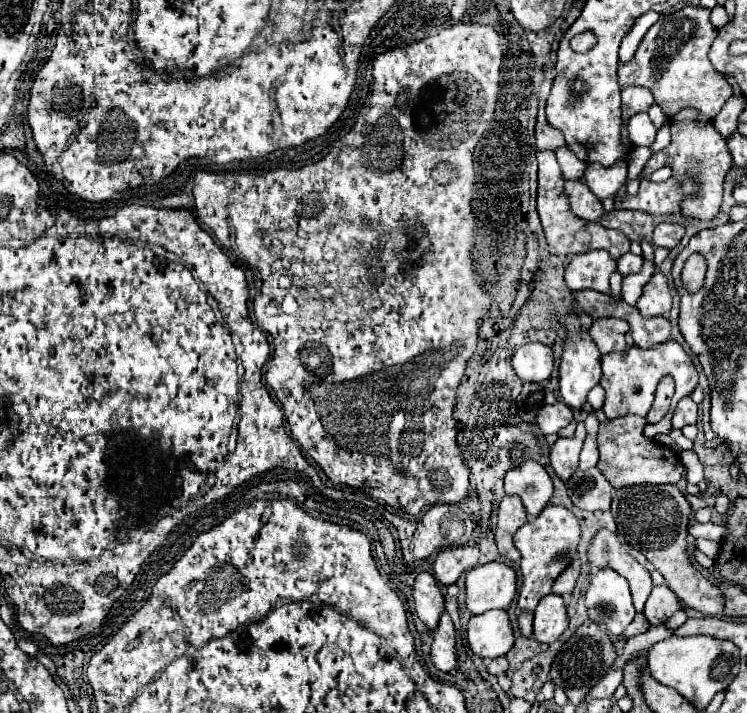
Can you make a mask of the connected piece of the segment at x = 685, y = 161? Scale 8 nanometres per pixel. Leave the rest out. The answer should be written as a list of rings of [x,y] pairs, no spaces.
[[[684,107],[680,109],[674,117],[670,117],[670,144],[666,149],[654,153],[650,157],[650,161],[644,165],[644,175],[652,175],[656,169],[664,167],[664,165],[672,165],[674,175],[684,179],[686,173],[690,171],[692,175],[696,175],[700,179],[700,193],[696,199],[688,199],[684,201],[682,207],[682,215],[688,223],[700,223],[700,221],[712,221],[718,211],[720,211],[720,203],[722,203],[722,187],[724,187],[724,177],[730,171],[728,167],[728,145],[726,139],[714,129],[712,121],[706,119],[700,111],[692,109],[692,107]]]

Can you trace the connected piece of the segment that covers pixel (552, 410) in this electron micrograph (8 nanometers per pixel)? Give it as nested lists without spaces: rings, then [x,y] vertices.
[[[558,401],[554,405],[546,405],[538,411],[538,427],[542,429],[544,435],[550,435],[550,433],[558,433],[560,429],[564,429],[568,423],[572,421],[572,409]]]

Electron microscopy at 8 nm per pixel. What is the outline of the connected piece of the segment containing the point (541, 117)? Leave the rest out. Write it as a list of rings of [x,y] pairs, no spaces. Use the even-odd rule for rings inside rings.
[[[546,97],[540,99],[540,107],[538,107],[538,123],[536,123],[536,149],[538,151],[551,150],[555,151],[558,147],[565,146],[564,133],[560,129],[554,129],[544,113],[544,105],[546,105]]]

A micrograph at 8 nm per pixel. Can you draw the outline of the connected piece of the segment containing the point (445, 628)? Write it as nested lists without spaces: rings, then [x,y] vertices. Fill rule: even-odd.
[[[442,613],[440,623],[434,631],[430,657],[434,667],[440,671],[450,673],[456,669],[456,631],[448,613]]]

